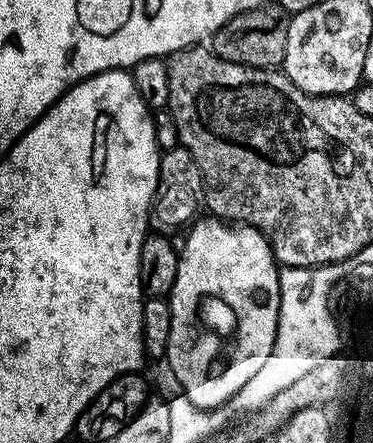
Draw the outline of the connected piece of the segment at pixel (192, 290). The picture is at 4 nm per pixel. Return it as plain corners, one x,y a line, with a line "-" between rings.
204,216
193,221
188,232
184,247
181,245
178,250
178,276
171,294
167,295
170,344
166,363
172,369
179,389
198,410
215,410
227,407
242,384
266,364
266,356
270,356
274,348
280,311
281,267
272,255
272,246
264,239
264,233
253,226
229,224

